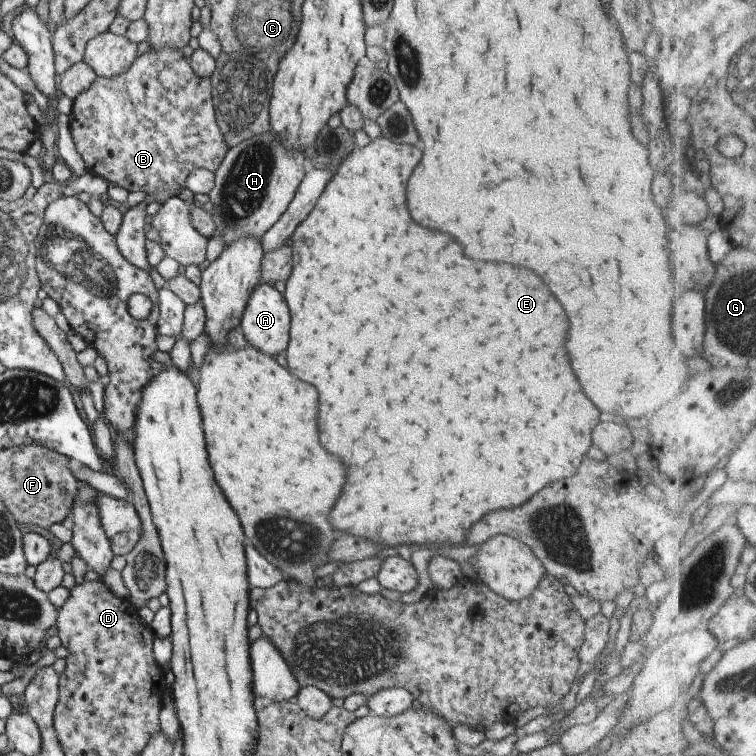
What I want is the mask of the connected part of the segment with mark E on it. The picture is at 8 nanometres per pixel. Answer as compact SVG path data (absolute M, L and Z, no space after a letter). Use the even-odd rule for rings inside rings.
M381 136L369 141L367 146L353 150L339 170L331 174L331 180L311 214L294 230L294 258L297 252L305 254L299 256L301 260L290 272L291 280L285 281L285 292L282 294L290 312L289 346L285 350L287 370L317 388L317 428L321 446L339 460L345 460L347 468L345 488L329 512L329 522L337 530L353 532L356 537L369 539L373 544L377 541L384 548L463 545L465 533L487 512L521 506L545 484L573 476L591 446L591 428L599 422L599 412L583 396L565 354L563 342L567 334L567 316L539 276L533 276L531 270L519 266L513 268L509 264L473 262L463 256L461 246L449 234L429 230L411 220L405 208L405 184L419 158L421 152L415 146L395 144ZM301 238L311 242L305 250L301 250Z

